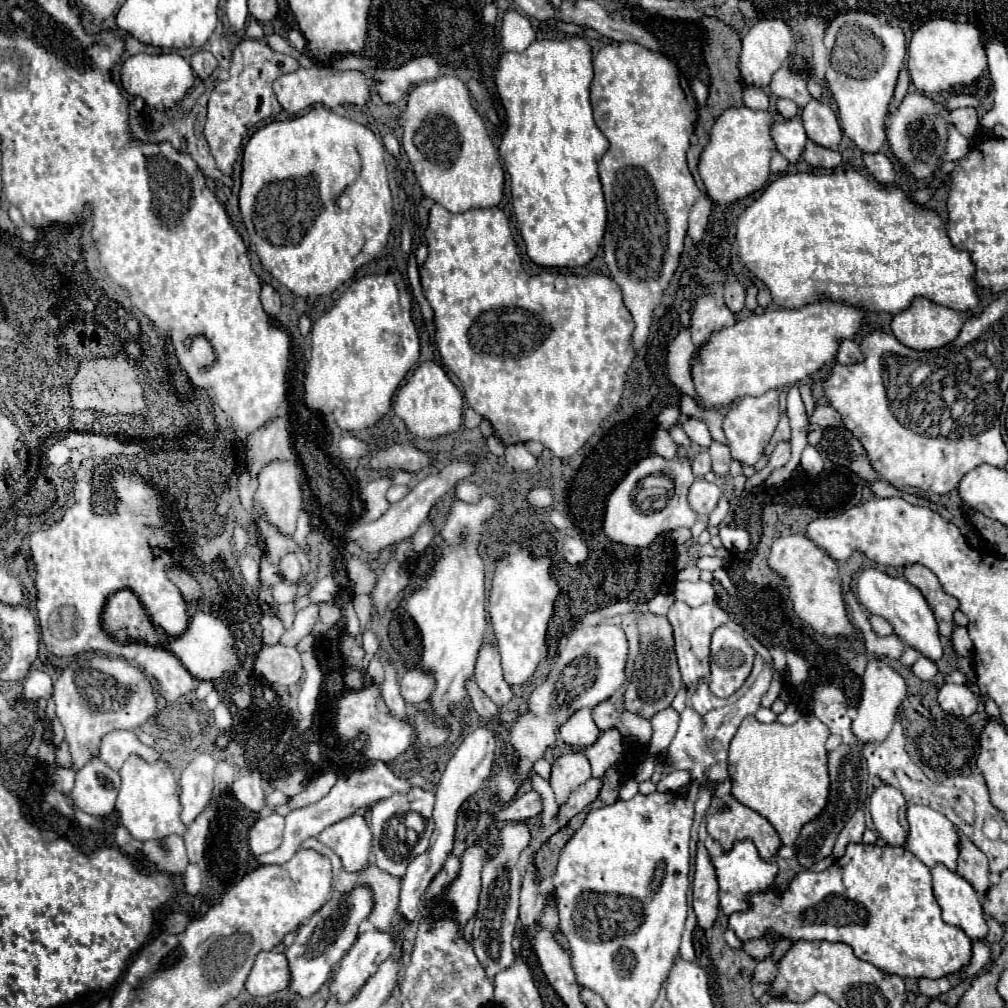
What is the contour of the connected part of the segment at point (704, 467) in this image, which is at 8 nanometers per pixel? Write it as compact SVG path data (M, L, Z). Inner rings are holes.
M700 450L700 452L696 454L694 474L696 474L696 476L704 476L710 468L712 468L712 466L710 466L710 454L708 454L708 450Z

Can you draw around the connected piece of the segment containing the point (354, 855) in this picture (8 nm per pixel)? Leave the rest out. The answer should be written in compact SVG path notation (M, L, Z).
M352 814L332 826L328 826L318 840L330 846L344 864L344 870L358 872L368 864L368 848L372 840L370 826L362 814Z

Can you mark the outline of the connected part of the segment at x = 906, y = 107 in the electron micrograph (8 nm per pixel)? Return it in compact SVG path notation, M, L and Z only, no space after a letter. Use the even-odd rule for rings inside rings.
M908 94L900 108L890 116L890 126L886 128L890 150L902 168L910 170L918 180L928 180L938 170L938 162L946 146L946 124L954 124L960 134L972 138L978 130L978 112L976 108L956 108L952 112L942 112L940 102L934 102L922 94Z

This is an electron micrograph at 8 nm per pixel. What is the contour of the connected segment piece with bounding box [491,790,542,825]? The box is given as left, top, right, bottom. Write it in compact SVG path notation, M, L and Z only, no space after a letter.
M530 790L526 794L520 794L510 806L506 806L506 808L493 813L491 820L494 825L501 822L525 821L538 816L540 812L542 812L540 794Z

